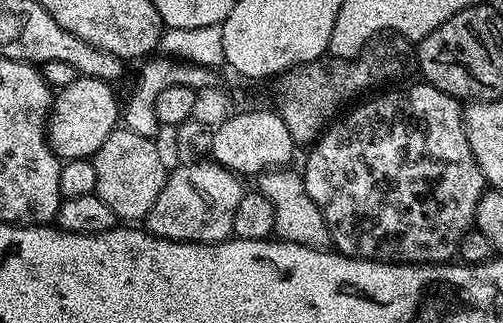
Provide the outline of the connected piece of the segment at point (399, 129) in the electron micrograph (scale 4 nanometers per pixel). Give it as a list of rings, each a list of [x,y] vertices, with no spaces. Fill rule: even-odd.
[[[416,82],[410,87],[403,88],[402,91],[385,91],[382,95],[367,100],[366,103],[358,102],[356,104],[358,107],[354,111],[346,110],[340,118],[330,122],[321,132],[317,142],[308,148],[309,160],[305,163],[305,171],[303,170],[305,188],[311,201],[315,201],[315,205],[319,207],[327,221],[332,246],[340,254],[352,259],[370,259],[376,263],[448,263],[458,254],[461,240],[474,226],[477,218],[477,206],[487,190],[487,184],[475,161],[475,153],[471,153],[462,104],[453,96],[435,89],[430,83]]]

